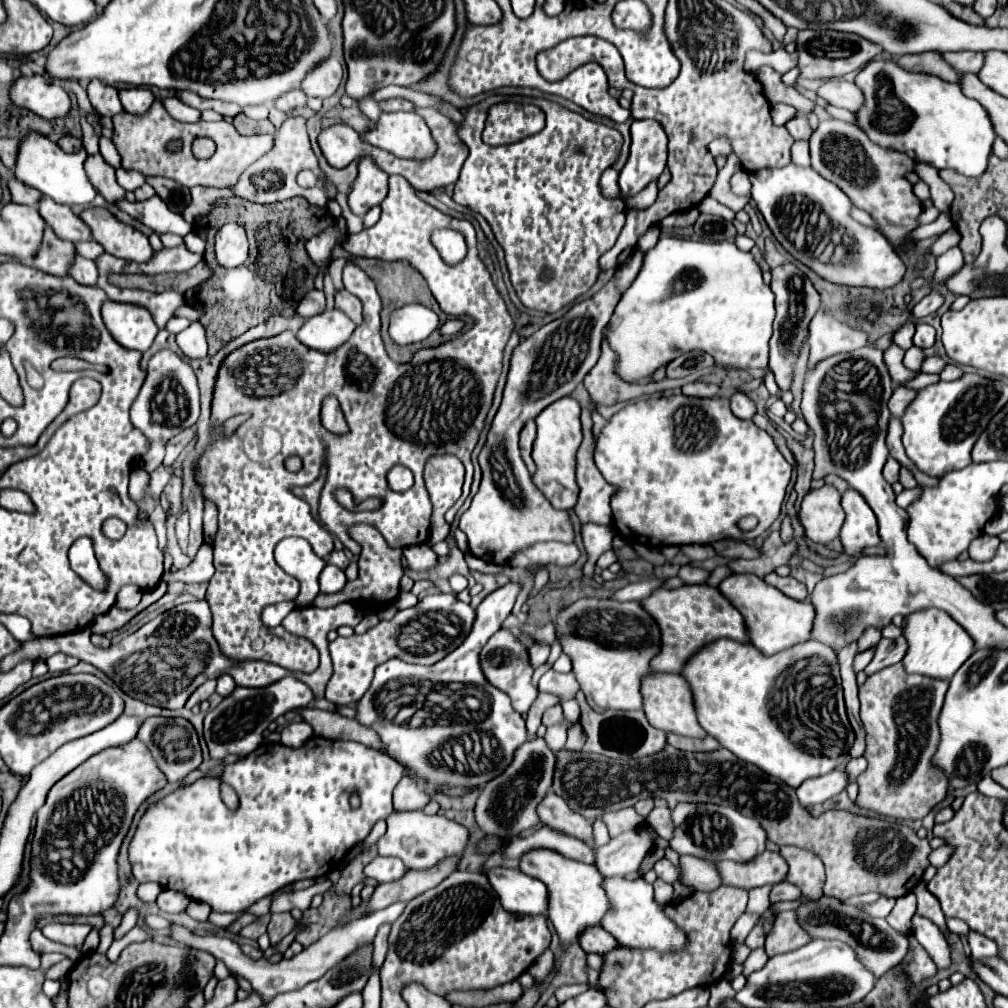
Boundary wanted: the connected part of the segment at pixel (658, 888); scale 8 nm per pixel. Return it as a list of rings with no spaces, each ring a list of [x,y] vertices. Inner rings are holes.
[[[660,878],[654,882],[654,896],[656,896],[659,904],[668,904],[671,902],[673,893],[674,888],[671,884],[660,880]]]

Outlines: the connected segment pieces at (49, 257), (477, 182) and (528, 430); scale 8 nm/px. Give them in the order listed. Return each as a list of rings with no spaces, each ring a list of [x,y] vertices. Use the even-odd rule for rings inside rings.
[[[52,228],[44,230],[44,242],[42,248],[38,252],[38,256],[34,258],[34,266],[46,274],[52,276],[68,276],[68,268],[72,266],[72,260],[76,258],[76,248],[72,242],[60,240],[56,238],[56,234],[52,232]]]
[[[490,96],[480,104],[464,110],[464,122],[458,130],[458,135],[470,148],[470,156],[466,158],[464,168],[461,169],[452,198],[462,206],[480,212],[490,224],[496,240],[506,252],[508,270],[512,270],[512,284],[522,304],[544,312],[556,312],[572,304],[580,294],[592,288],[600,274],[598,258],[612,248],[624,226],[624,200],[604,198],[600,188],[602,172],[618,158],[622,134],[612,126],[584,118],[582,114],[570,112],[560,104],[554,104],[544,98],[534,98],[532,104],[540,106],[546,114],[546,128],[538,132],[540,136],[534,134],[508,146],[488,146],[482,142],[481,133],[488,118],[488,108],[494,106],[494,102],[498,102],[498,98]],[[542,268],[550,268],[554,272],[554,278],[550,282],[540,282]]]
[[[528,420],[528,424],[524,424],[522,432],[520,432],[520,450],[522,450],[522,458],[530,470],[530,474],[534,472],[534,462],[530,458],[530,450],[532,450],[532,442],[536,438],[536,422]]]

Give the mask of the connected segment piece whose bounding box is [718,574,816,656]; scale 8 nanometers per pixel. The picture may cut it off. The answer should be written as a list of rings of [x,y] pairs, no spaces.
[[[730,574],[720,582],[718,590],[728,596],[728,600],[740,610],[754,646],[766,656],[812,640],[812,624],[816,618],[816,610],[810,602],[792,600],[754,574]]]

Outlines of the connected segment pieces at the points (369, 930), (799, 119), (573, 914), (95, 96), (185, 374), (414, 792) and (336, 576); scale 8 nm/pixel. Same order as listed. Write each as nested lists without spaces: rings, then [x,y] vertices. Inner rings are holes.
[[[398,902],[398,904],[390,904],[388,908],[384,910],[378,910],[378,912],[372,912],[372,914],[366,914],[362,916],[360,920],[354,920],[342,928],[336,928],[334,932],[328,932],[326,936],[322,936],[318,942],[310,944],[308,948],[304,948],[298,956],[286,960],[282,958],[280,962],[268,962],[268,960],[252,960],[248,956],[242,954],[240,946],[228,938],[220,938],[220,936],[194,936],[190,930],[186,930],[184,926],[172,926],[172,936],[176,940],[182,940],[186,944],[190,944],[192,948],[198,948],[198,950],[206,950],[210,954],[214,954],[216,958],[222,958],[224,964],[228,966],[230,972],[238,974],[238,976],[244,976],[252,988],[264,998],[264,1002],[272,1000],[276,994],[282,994],[282,992],[290,992],[290,990],[298,990],[302,986],[306,986],[308,982],[314,982],[318,978],[322,978],[330,968],[334,968],[336,964],[340,964],[340,960],[346,960],[352,952],[368,946],[374,942],[376,934],[378,934],[378,928],[382,924],[392,924],[400,918],[400,914],[404,912],[406,904],[404,902]]]
[[[798,112],[792,120],[788,120],[786,122],[786,128],[788,128],[788,132],[794,136],[794,138],[810,138],[810,134],[812,134],[812,130],[810,130],[810,124],[808,124],[808,118],[806,118],[806,114],[802,114],[802,112]]]
[[[536,850],[536,852],[528,852],[528,856],[522,856],[520,870],[532,878],[542,880],[548,886],[550,890],[548,918],[558,932],[562,948],[568,948],[570,944],[578,942],[580,932],[592,926],[602,926],[602,918],[612,910],[608,894],[604,892],[602,886],[604,876],[592,864],[566,860],[554,850]]]
[[[92,80],[88,84],[86,92],[88,92],[88,98],[90,98],[94,110],[100,116],[116,116],[124,110],[120,104],[120,98],[118,98],[118,90],[114,86],[102,84],[100,80]]]
[[[160,350],[154,354],[146,372],[148,374],[144,386],[130,410],[130,418],[132,424],[150,438],[150,450],[142,458],[142,468],[146,472],[152,472],[162,464],[164,444],[170,440],[170,436],[176,436],[190,424],[196,424],[198,416],[194,416],[194,410],[190,412],[190,396],[198,396],[198,384],[190,364],[170,350]]]
[[[406,776],[398,782],[394,790],[394,812],[412,812],[422,810],[430,802],[430,796],[418,790],[418,786]]]
[[[326,564],[320,574],[320,592],[322,594],[336,594],[346,586],[346,574],[334,564]]]

